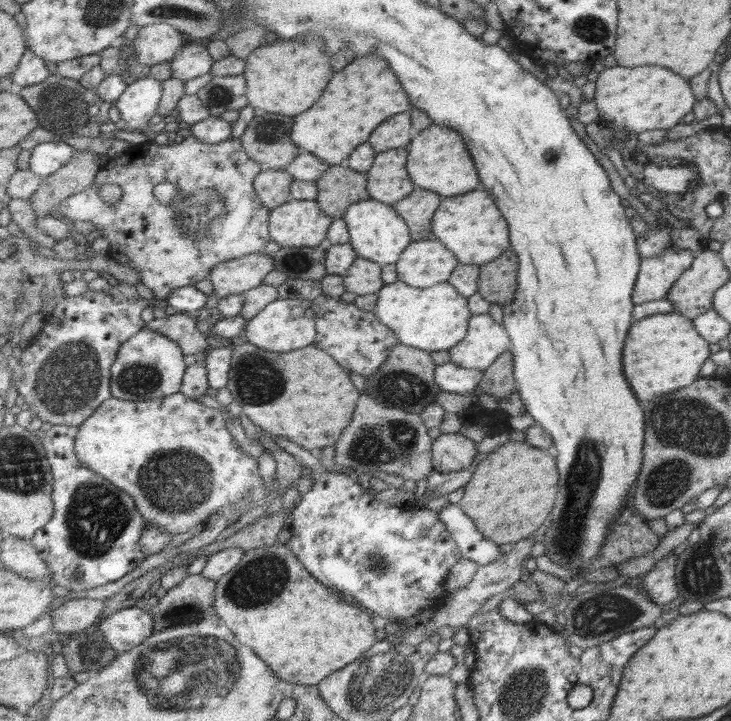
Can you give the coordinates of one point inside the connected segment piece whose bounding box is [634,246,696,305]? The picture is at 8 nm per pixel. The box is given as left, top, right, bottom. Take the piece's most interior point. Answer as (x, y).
(657, 274)

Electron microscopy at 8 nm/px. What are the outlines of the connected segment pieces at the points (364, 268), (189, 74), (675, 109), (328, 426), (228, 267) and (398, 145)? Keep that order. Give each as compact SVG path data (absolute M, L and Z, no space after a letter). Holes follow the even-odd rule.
M360 256L349 268L345 281L348 290L360 296L379 293L386 286L383 265Z
M192 40L180 50L174 60L174 78L188 82L192 78L206 76L212 73L215 64L207 46L201 44L201 41Z
M636 66L636 68L598 68L593 76L595 96L593 101L600 118L626 126L633 133L646 130L667 130L675 127L682 118L693 111L697 99L684 78L662 66ZM660 80L660 82L658 82Z
M250 341L233 348L235 353L228 387L235 401L242 406L243 412L254 424L267 433L286 437L300 447L315 452L339 443L346 426L350 426L350 422L355 418L360 396L363 396L364 392L354 386L350 372L346 372L332 354L315 344L289 353L264 350Z
M258 253L223 262L211 272L214 294L224 297L245 293L265 284L266 277L276 268L271 254Z
M406 112L384 121L372 134L369 142L378 154L389 150L408 148L416 132L412 115Z

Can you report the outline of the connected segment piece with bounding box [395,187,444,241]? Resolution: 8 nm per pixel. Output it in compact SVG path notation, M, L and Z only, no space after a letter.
M417 187L411 197L396 204L400 216L411 226L415 241L438 240L433 230L437 210L444 202L444 197L432 190Z

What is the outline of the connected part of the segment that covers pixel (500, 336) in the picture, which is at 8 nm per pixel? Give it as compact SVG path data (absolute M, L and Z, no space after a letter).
M490 313L474 315L468 336L449 350L450 362L485 371L512 348L513 340L505 325L496 322Z

